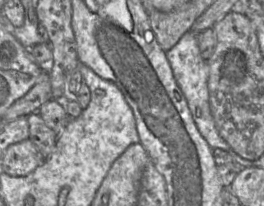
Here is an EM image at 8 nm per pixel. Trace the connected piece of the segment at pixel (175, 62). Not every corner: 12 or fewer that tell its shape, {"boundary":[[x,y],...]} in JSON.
{"boundary":[[186,32],[166,51],[192,118],[212,148],[245,160],[220,136],[211,113],[208,65],[198,35]]}

